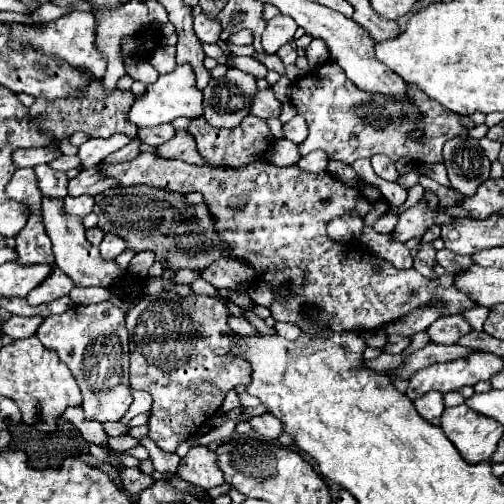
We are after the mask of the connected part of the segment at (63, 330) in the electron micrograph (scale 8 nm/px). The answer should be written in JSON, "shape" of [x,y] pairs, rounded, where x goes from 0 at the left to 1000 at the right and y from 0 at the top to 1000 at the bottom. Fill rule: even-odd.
{"shape":[[[220,599],[141,607],[125,623],[89,631],[73,655],[73,671],[85,687],[113,694],[121,718],[137,726],[161,770],[161,806],[177,833],[220,837],[244,829],[264,786],[256,766],[256,663],[240,611]]]}

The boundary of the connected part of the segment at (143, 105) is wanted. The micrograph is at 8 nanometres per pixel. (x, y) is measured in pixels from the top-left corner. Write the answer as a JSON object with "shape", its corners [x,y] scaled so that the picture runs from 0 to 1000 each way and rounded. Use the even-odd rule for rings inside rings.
{"shape":[[[371,127],[351,131],[343,143],[315,151],[312,163],[304,163],[300,171],[288,175],[288,187],[268,194],[268,202],[252,226],[252,238],[260,238],[276,254],[304,254],[304,250],[327,246],[327,242],[343,242],[355,230],[391,234],[403,226],[399,198],[403,198],[403,187],[387,175],[387,147],[383,147],[379,131],[371,131]]]}

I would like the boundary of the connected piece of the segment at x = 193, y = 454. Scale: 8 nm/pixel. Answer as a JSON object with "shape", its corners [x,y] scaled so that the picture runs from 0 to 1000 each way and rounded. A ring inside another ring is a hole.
{"shape":[[[383,885],[367,909],[359,909],[351,944],[375,960],[391,960],[407,972],[442,960],[442,937],[427,917],[427,897],[411,885]]]}

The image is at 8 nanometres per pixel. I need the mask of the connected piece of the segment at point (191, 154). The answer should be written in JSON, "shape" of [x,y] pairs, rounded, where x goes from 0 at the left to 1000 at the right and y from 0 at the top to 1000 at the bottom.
{"shape":[[[351,258],[347,274],[327,282],[323,290],[312,294],[312,302],[319,313],[351,313],[387,329],[415,329],[415,321],[395,306],[391,290],[387,290],[387,274],[379,274],[379,266],[371,258]]]}

